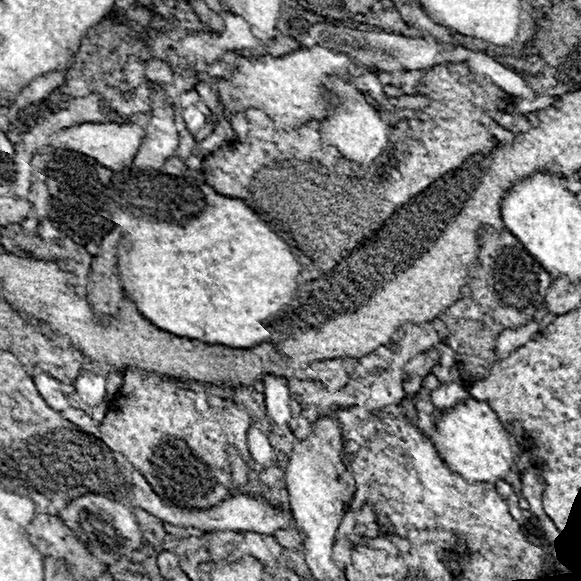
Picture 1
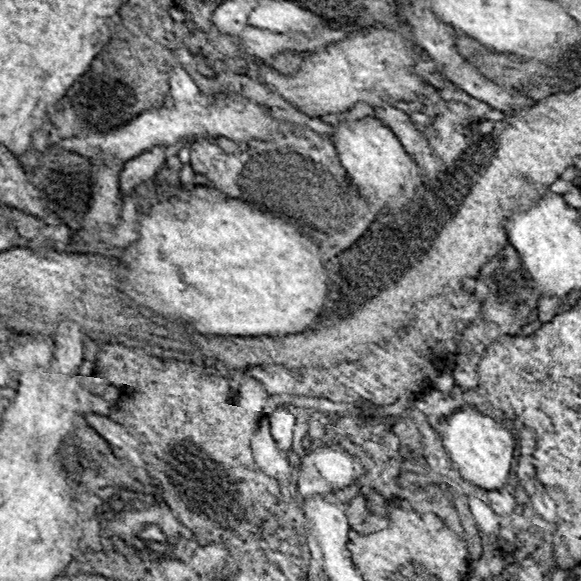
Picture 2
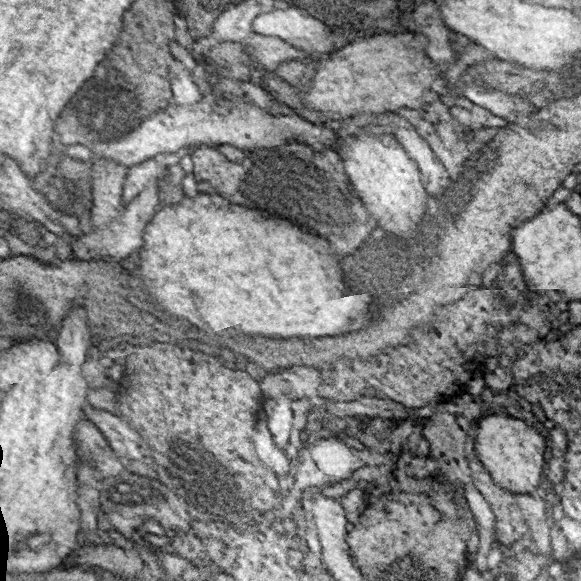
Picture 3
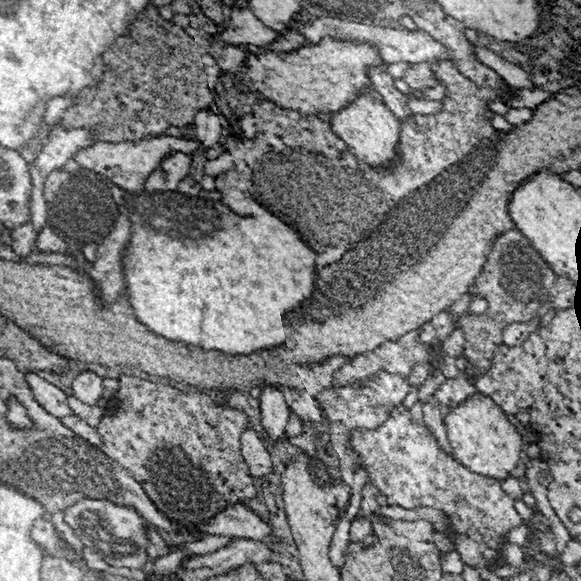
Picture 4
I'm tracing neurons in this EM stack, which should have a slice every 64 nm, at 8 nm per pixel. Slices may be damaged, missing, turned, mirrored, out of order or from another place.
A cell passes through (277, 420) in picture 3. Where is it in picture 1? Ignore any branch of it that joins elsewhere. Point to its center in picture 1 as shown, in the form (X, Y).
(276, 392)

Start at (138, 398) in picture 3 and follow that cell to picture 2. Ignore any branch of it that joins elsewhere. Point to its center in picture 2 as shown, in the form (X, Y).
(195, 428)

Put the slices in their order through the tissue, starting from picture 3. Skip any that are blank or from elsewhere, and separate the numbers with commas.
3, 2, 4, 1

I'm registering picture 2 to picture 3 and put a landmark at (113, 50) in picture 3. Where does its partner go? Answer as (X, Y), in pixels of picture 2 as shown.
(110, 43)

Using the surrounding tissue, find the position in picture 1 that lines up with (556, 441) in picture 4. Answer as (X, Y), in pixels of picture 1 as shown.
(552, 448)

